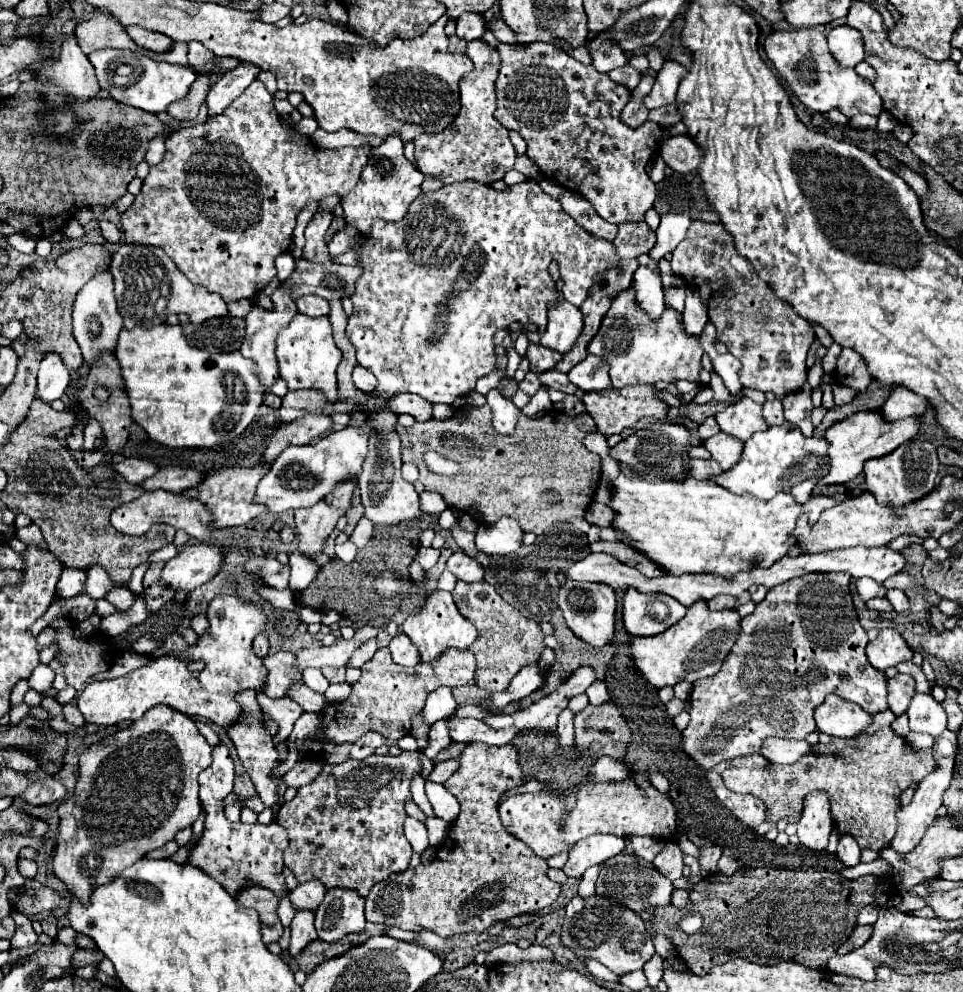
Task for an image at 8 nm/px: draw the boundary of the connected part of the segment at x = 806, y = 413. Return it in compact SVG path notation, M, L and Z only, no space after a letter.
M809 383L803 385L803 391L799 391L799 395L789 395L787 399L783 399L783 411L785 411L785 421L797 425L805 437L813 435L815 427L811 423L813 403L811 403Z

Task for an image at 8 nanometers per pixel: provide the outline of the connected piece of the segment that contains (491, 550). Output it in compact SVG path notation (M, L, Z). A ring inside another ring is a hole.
M501 519L503 523L495 525L479 525L475 533L475 545L479 551L487 555L509 555L513 551L519 551L523 531L519 529L517 521L513 519ZM487 527L487 531L481 531Z

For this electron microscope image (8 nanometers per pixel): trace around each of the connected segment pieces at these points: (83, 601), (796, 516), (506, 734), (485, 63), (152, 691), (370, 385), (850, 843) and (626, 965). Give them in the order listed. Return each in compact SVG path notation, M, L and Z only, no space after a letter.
M78 595L69 599L57 597L47 612L30 627L30 633L37 636L59 615L69 616L76 621L83 621L93 613L95 603L96 600L91 599L88 595Z
M689 459L687 473L675 481L661 481L649 483L641 481L639 477L627 477L619 473L615 479L607 479L611 489L609 507L615 511L615 519L611 527L617 533L617 539L629 539L631 547L651 559L657 567L661 567L669 575L683 575L683 573L711 573L725 579L733 579L739 571L751 569L753 561L771 561L775 563L781 555L789 551L791 531L795 529L799 519L805 519L809 525L817 523L819 515L835 505L833 497L813 495L805 505L797 505L791 495L775 495L769 501L755 499L751 495L735 495L725 487L719 487L711 481L711 475L719 475L721 467L717 461L707 459Z
M455 713L449 717L449 722L449 737L453 741L463 741L463 743L482 742L488 745L505 745L517 734L516 727L495 730L483 725L481 721L475 721L469 717L457 717Z
M475 39L467 45L467 57L473 61L473 71L469 71L459 81L459 97L461 109L455 115L453 123L443 131L433 135L415 137L415 161L417 169L425 177L433 177L443 181L445 185L455 181L479 181L483 185L491 185L505 177L509 169L515 165L515 149L509 141L509 131L503 129L493 119L495 111L495 79L499 73L499 53L487 43Z
M219 595L211 601L207 619L211 631L199 637L199 643L191 647L191 655L205 661L205 669L197 677L191 675L185 661L161 657L153 659L147 667L141 667L129 675L107 681L93 681L77 697L77 707L85 723L107 727L121 721L137 721L155 705L167 705L189 717L199 715L221 729L229 729L231 725L235 725L243 715L235 695L245 689L253 689L255 693L259 693L267 683L267 669L263 667L261 659L253 655L251 649L251 643L255 635L259 635L265 627L267 617L255 603L247 603L237 595Z
M361 365L355 367L355 371L353 371L353 381L355 381L357 389L367 391L367 393L371 393L371 391L375 389L375 383L377 383L375 375L373 375L371 371L367 371L365 367L361 367Z
M841 835L839 837L839 859L847 865L847 867L855 867L859 863L861 857L861 849L855 843L855 839L851 839L849 835Z
M575 895L567 903L565 911L567 915L561 925L561 943L569 951L573 951L579 959L595 959L609 967L613 973L625 975L643 969L643 965L655 953L651 935L647 933L643 919L625 905L619 905L599 895L591 895L589 899Z

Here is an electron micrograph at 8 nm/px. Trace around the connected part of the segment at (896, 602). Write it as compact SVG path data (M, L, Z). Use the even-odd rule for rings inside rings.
M889 589L887 591L887 599L891 601L891 605L893 605L893 609L897 613L909 611L909 601L907 601L907 597L905 597L905 593L901 589Z

